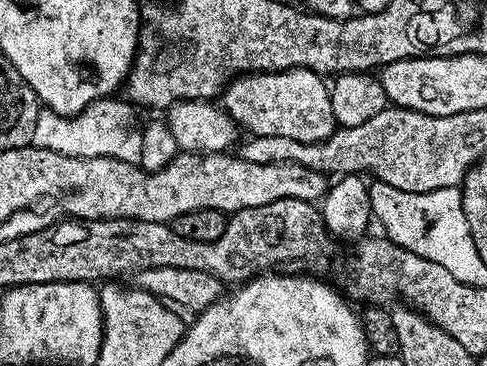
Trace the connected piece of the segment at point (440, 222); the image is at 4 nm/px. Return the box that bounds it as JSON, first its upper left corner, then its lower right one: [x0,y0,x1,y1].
[369,180,461,279]

